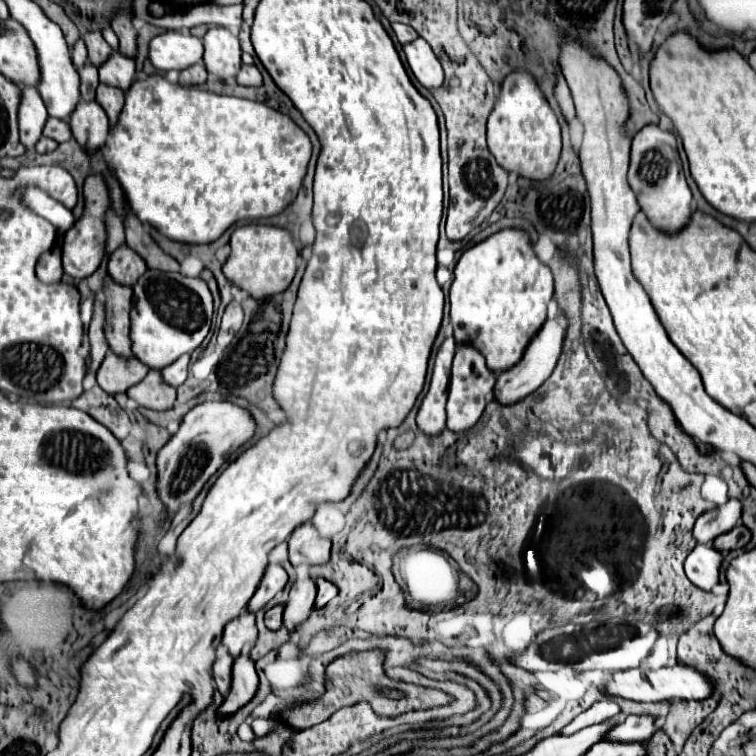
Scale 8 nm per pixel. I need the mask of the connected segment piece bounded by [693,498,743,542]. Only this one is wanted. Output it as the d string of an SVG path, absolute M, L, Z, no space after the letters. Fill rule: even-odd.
M731 498L727 504L703 512L695 522L693 536L697 538L697 542L711 542L715 536L729 532L737 524L741 510L741 502L737 498Z

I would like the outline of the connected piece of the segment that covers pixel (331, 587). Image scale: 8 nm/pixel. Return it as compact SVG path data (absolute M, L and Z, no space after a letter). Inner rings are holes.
M323 578L317 580L317 598L315 598L315 608L323 608L331 598L337 596L337 586L333 582L327 582Z

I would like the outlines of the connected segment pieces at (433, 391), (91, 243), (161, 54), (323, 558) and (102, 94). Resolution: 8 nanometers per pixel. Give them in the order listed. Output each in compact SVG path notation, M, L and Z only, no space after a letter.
M447 336L437 350L429 392L425 394L417 412L417 426L427 434L437 434L445 428L445 402L447 402L447 384L453 354L455 354L455 338Z
M89 176L85 180L83 194L85 194L85 212L83 212L81 220L77 220L75 226L65 234L65 242L63 242L63 270L67 276L77 278L77 280L91 276L101 264L103 248L105 248L103 214L109 208L109 196L105 192L105 180L101 180L101 176Z
M163 32L149 44L149 60L161 70L185 70L203 58L203 42L189 32Z
M311 522L297 526L289 538L289 560L299 564L325 564L329 560L331 540L319 536Z
M99 84L97 86L97 96L95 100L101 104L101 108L107 112L109 116L109 122L113 124L113 120L117 120L121 108L123 108L123 102L125 102L125 92L121 88L115 88L115 86L107 86L107 84Z

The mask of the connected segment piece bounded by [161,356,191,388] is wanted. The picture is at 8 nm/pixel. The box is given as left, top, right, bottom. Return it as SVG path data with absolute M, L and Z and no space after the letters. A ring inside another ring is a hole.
M181 356L181 360L175 360L173 364L169 364L169 368L163 368L163 378L167 384L171 386L181 386L187 380L189 374L189 358L191 356Z

